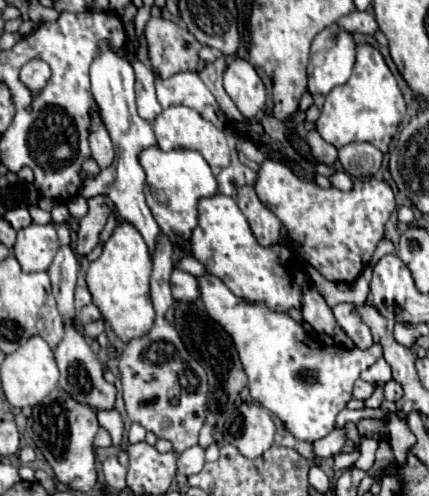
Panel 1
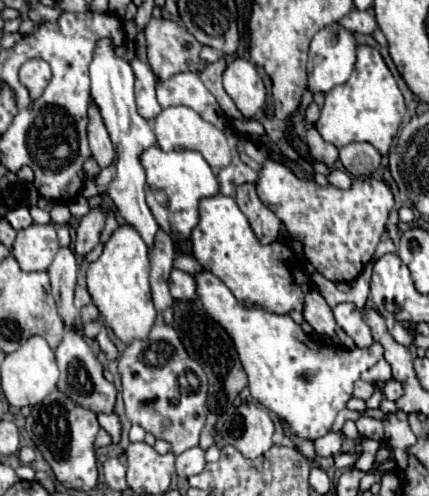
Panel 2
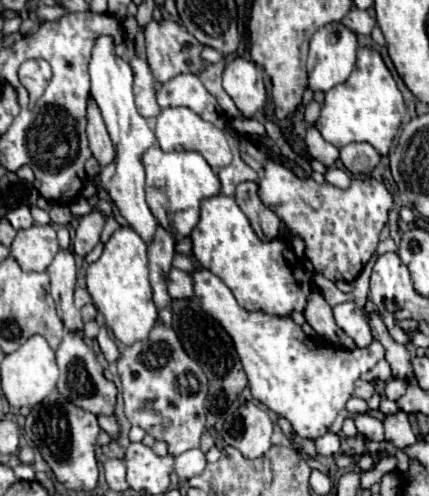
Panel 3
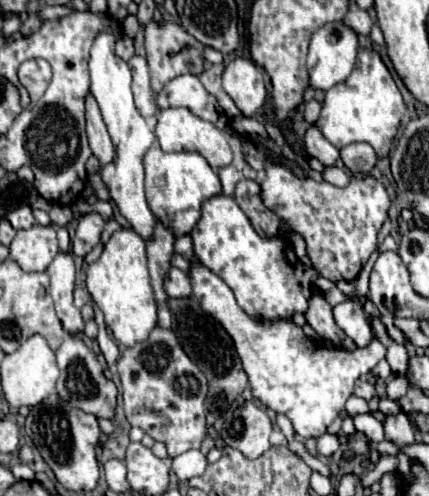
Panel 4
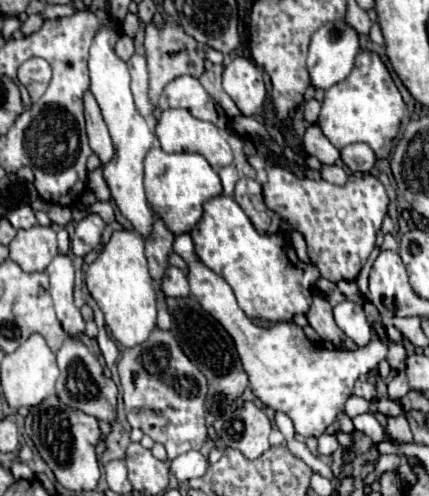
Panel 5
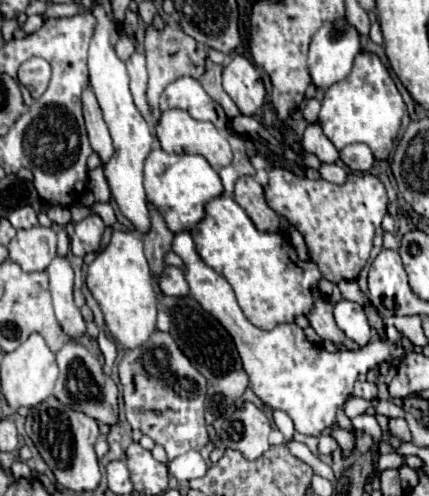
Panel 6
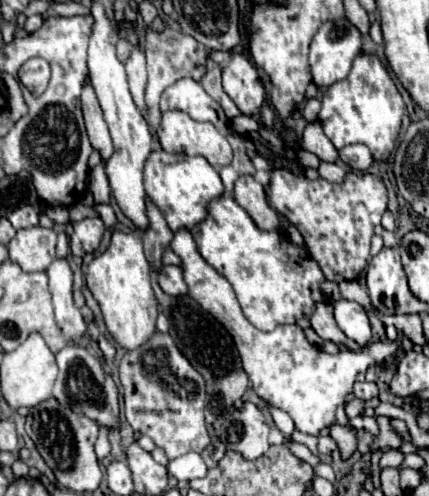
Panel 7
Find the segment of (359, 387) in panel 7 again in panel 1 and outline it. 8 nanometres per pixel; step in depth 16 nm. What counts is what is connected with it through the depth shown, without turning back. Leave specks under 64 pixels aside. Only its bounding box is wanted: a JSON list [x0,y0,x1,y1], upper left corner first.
[354,380,374,400]

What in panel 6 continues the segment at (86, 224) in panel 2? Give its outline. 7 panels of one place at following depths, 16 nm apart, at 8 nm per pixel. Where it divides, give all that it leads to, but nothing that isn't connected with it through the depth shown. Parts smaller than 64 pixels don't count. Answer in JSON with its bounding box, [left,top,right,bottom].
[70,216,104,256]

